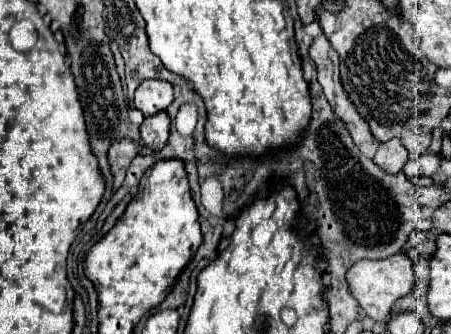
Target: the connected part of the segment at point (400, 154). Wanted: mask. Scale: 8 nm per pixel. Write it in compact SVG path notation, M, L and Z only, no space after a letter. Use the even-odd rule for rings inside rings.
M390 139L390 141L378 145L374 163L378 167L382 167L388 175L396 175L398 171L402 171L406 159L408 159L408 151L402 145L402 141L400 139Z

